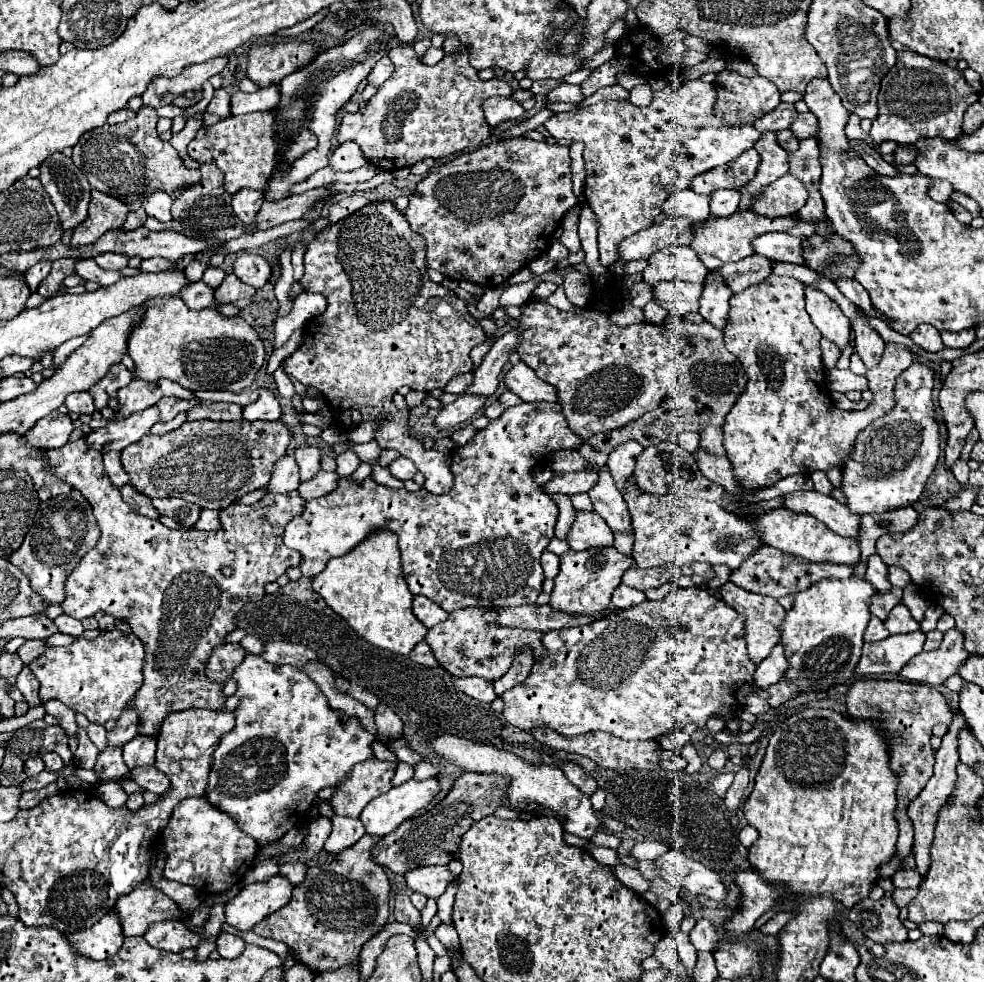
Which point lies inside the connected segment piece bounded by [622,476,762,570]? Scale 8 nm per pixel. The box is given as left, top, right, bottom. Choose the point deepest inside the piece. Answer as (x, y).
(667, 530)

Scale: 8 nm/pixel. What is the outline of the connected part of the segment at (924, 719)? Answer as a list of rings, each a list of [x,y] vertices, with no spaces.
[[[858,680],[850,686],[846,696],[848,718],[852,720],[876,720],[880,726],[878,730],[888,740],[888,754],[890,754],[890,770],[898,776],[896,788],[896,822],[898,822],[898,844],[896,856],[904,860],[912,852],[914,844],[914,826],[908,818],[910,802],[924,790],[928,780],[932,778],[934,770],[934,750],[930,744],[932,726],[938,722],[952,722],[950,706],[946,704],[944,696],[928,684],[914,684],[914,682],[886,682],[886,680]]]

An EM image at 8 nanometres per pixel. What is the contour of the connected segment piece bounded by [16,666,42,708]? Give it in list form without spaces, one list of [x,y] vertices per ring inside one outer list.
[[[26,666],[22,668],[20,678],[18,678],[16,686],[18,686],[18,690],[22,692],[24,702],[28,702],[28,706],[30,706],[30,708],[34,708],[34,706],[40,706],[40,704],[42,704],[42,702],[40,702],[40,698],[38,698],[38,684],[36,684],[36,678],[32,678],[30,668],[26,668]]]

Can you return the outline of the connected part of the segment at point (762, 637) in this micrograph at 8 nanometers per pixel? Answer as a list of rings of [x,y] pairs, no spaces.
[[[732,582],[720,588],[722,600],[746,616],[746,640],[748,654],[760,664],[780,640],[780,624],[786,618],[786,610],[774,598],[744,592]]]

